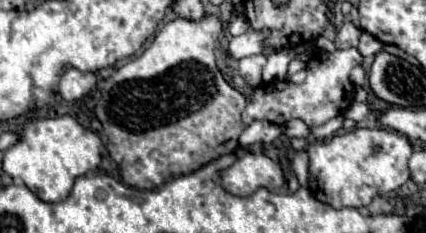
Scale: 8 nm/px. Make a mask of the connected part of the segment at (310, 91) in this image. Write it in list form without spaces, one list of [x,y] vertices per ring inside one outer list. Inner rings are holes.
[[[348,48],[348,50],[336,50],[336,52],[324,52],[318,50],[310,62],[306,64],[306,80],[300,84],[292,84],[288,80],[282,82],[268,82],[268,84],[260,84],[254,94],[252,100],[248,102],[244,114],[242,114],[242,122],[248,126],[254,120],[268,120],[274,122],[278,126],[284,126],[288,120],[292,118],[300,118],[304,120],[310,128],[314,126],[322,126],[326,124],[330,118],[344,114],[346,108],[352,104],[354,100],[354,84],[350,82],[350,70],[354,66],[362,64],[362,56],[356,48]]]

